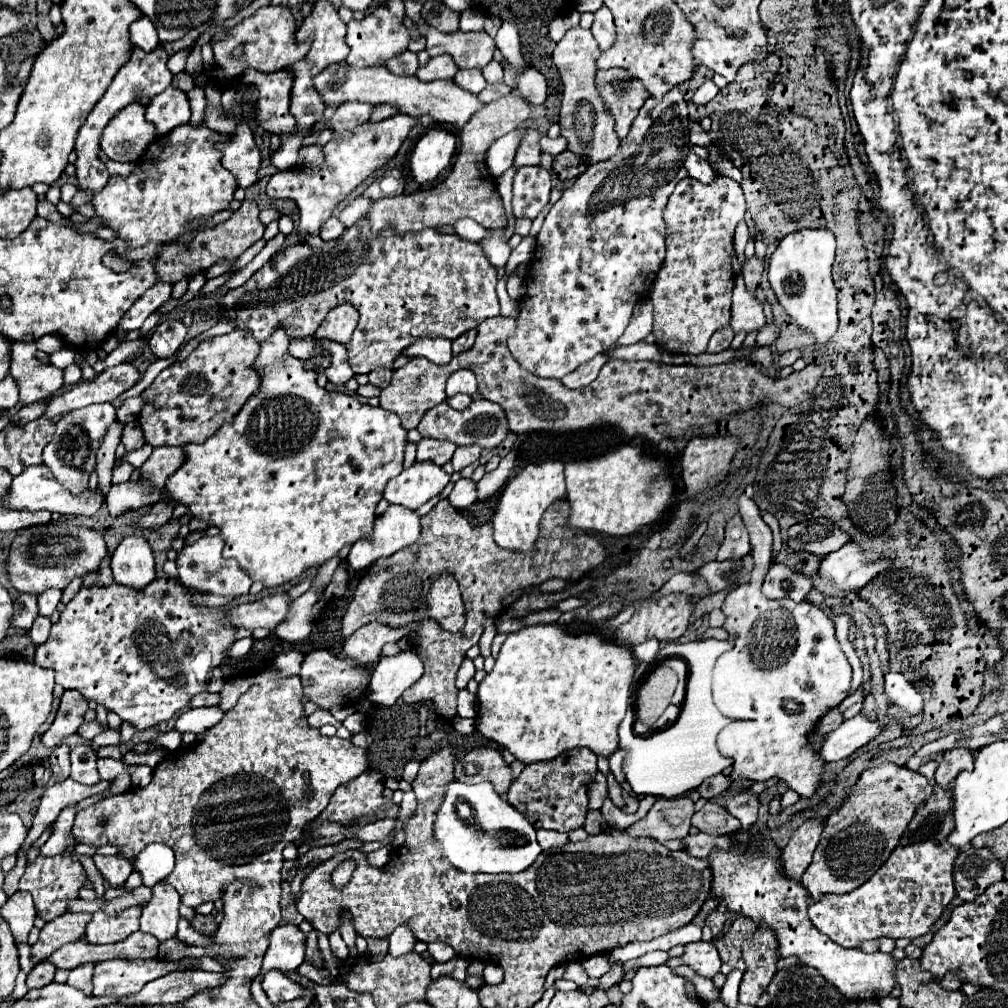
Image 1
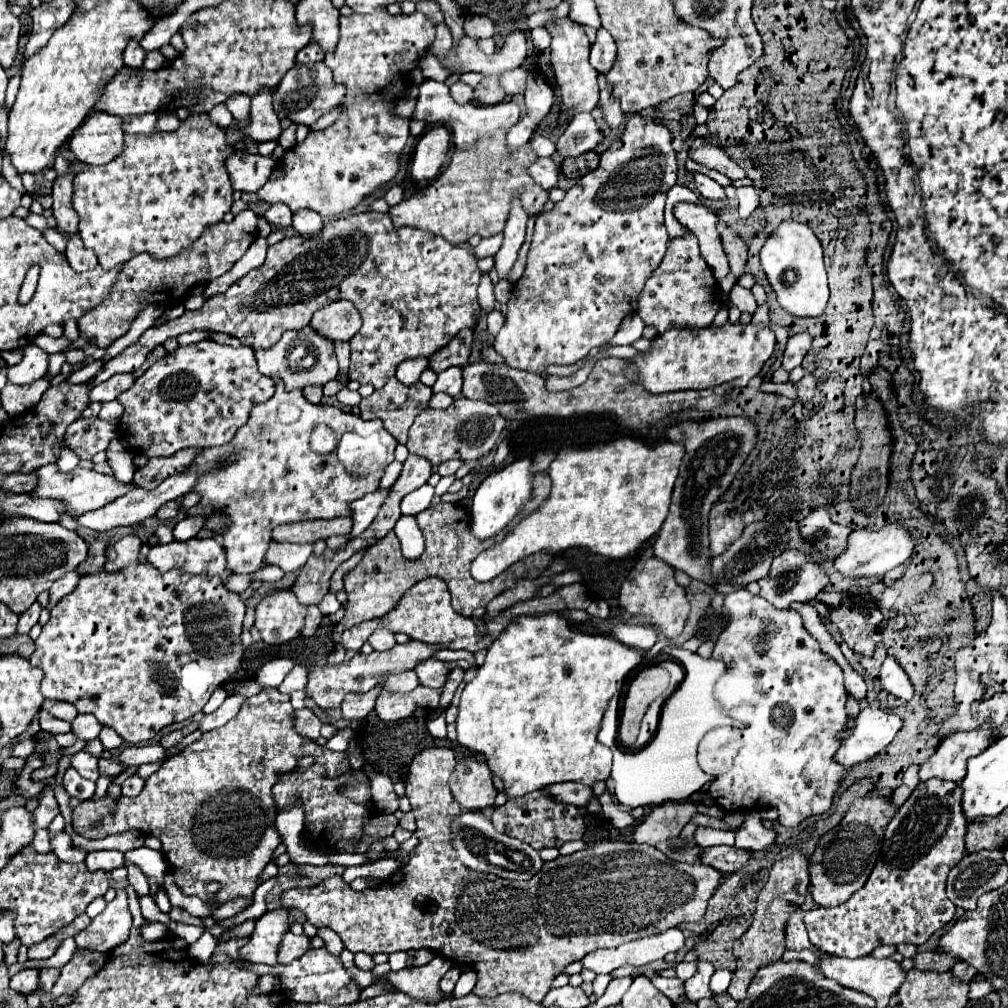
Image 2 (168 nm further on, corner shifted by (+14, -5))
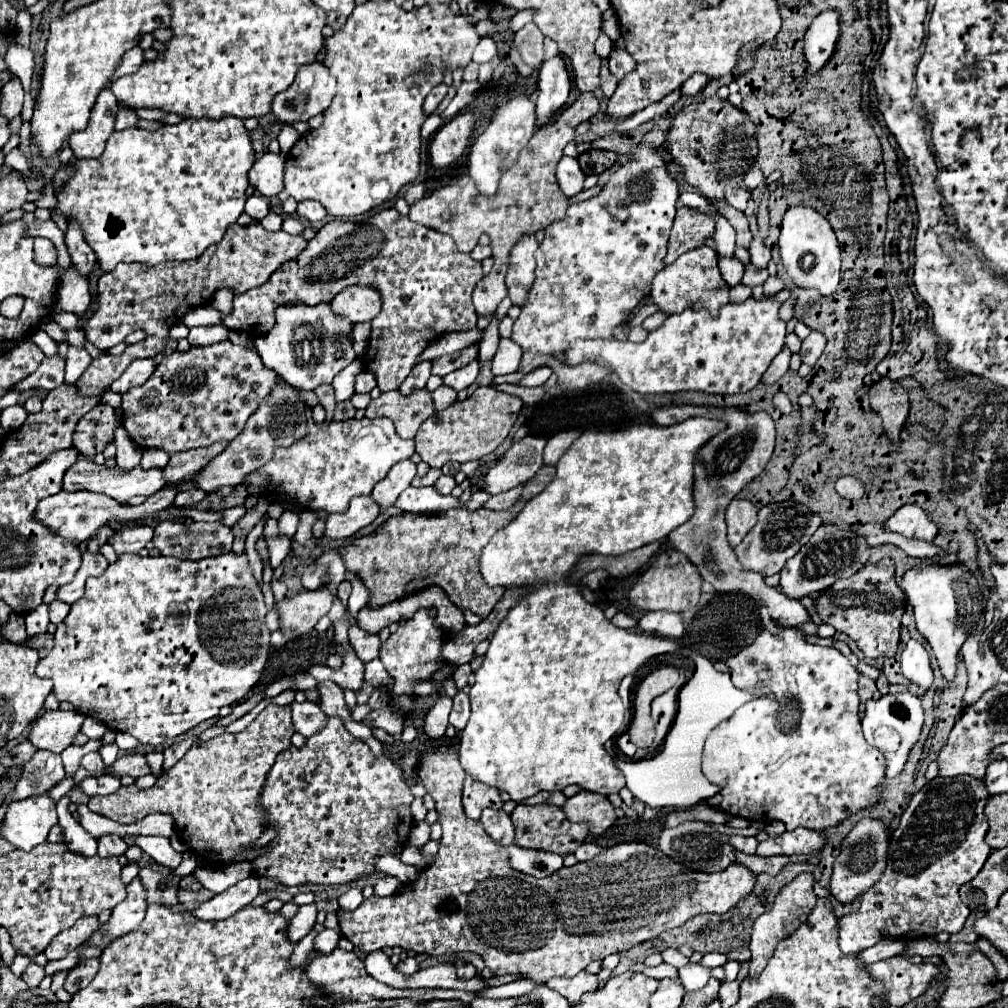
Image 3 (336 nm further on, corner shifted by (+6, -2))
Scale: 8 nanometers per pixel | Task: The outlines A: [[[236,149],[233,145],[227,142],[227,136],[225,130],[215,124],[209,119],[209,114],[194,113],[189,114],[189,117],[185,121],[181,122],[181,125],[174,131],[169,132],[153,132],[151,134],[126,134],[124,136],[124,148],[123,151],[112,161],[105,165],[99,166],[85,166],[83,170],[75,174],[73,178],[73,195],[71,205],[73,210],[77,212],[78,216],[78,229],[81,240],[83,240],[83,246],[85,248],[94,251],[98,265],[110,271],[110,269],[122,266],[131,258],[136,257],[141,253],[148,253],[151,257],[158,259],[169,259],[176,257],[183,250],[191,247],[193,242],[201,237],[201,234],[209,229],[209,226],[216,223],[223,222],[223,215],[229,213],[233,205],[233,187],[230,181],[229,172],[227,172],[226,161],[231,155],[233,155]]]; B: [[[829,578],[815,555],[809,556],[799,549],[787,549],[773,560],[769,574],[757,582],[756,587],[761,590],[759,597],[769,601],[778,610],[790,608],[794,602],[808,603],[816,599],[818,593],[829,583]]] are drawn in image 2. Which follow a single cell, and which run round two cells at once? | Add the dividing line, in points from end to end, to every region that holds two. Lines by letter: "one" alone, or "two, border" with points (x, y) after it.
A: one
B: one

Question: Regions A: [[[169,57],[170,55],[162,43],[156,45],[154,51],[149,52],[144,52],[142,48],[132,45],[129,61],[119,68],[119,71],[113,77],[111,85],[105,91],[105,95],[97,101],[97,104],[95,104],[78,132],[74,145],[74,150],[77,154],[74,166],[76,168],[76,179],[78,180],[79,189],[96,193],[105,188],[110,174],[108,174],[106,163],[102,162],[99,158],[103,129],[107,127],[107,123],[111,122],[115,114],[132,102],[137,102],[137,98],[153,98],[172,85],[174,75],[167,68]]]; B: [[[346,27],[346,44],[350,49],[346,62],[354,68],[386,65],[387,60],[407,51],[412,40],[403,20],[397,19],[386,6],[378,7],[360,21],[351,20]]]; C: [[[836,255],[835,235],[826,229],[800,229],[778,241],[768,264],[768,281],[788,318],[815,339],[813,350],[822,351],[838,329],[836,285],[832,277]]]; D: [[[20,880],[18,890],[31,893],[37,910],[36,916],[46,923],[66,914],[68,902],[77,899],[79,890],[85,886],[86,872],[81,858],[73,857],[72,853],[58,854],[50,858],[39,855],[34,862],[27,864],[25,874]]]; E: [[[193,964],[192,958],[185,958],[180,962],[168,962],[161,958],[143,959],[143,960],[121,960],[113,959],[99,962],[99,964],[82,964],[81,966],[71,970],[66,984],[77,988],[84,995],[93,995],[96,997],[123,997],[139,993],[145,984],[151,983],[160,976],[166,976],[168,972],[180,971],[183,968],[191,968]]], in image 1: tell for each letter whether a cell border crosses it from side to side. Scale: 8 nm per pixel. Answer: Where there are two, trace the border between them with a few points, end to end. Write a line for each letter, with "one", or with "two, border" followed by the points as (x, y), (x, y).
A: one
B: one
C: one
D: one
E: two, border (94, 965), (91, 974), (92, 994)

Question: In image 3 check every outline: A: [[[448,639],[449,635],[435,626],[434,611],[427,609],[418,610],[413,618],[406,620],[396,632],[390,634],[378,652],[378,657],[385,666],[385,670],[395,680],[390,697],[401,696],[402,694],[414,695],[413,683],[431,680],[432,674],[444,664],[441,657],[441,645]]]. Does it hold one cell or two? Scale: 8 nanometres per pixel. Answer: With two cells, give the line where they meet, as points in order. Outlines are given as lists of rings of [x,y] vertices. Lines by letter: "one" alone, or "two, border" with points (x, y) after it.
A: one

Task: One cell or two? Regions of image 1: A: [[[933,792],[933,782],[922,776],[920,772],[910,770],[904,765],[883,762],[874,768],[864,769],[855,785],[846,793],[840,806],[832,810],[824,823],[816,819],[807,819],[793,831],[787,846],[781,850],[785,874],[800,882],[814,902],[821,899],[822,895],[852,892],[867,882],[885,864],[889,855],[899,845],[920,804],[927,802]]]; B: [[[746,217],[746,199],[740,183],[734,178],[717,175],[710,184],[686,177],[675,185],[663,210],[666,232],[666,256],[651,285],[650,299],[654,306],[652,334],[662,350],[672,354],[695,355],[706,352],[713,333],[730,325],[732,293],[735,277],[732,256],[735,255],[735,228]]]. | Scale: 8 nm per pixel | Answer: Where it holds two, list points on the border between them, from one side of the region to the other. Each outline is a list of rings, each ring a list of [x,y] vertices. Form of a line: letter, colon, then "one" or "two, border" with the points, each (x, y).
A: two, border (824, 823), (811, 860), (804, 870), (800, 881)
B: one

